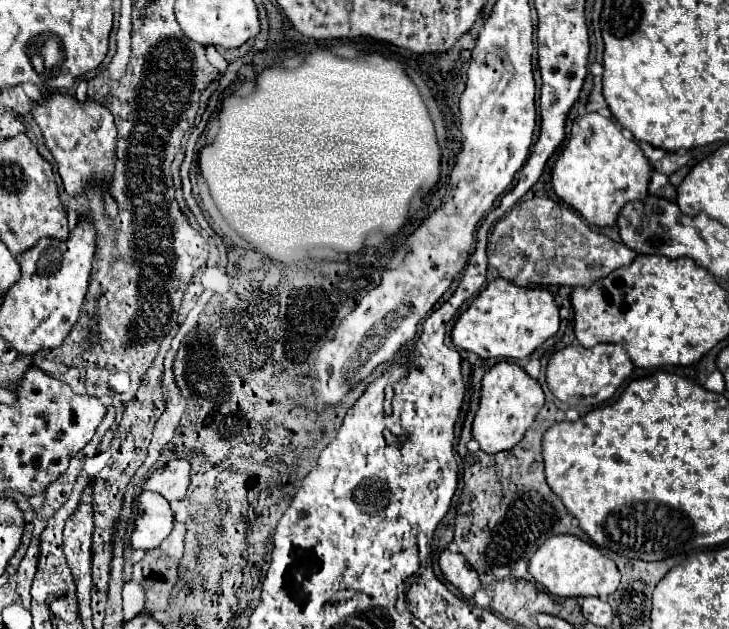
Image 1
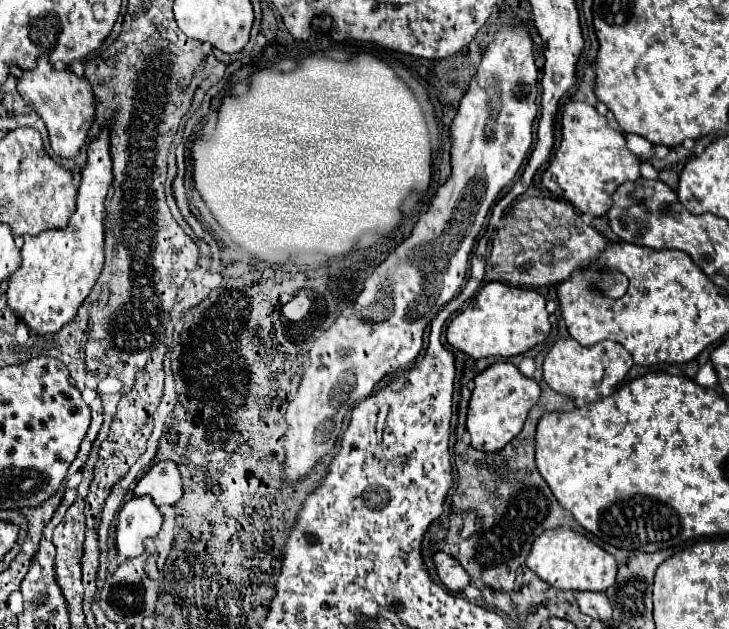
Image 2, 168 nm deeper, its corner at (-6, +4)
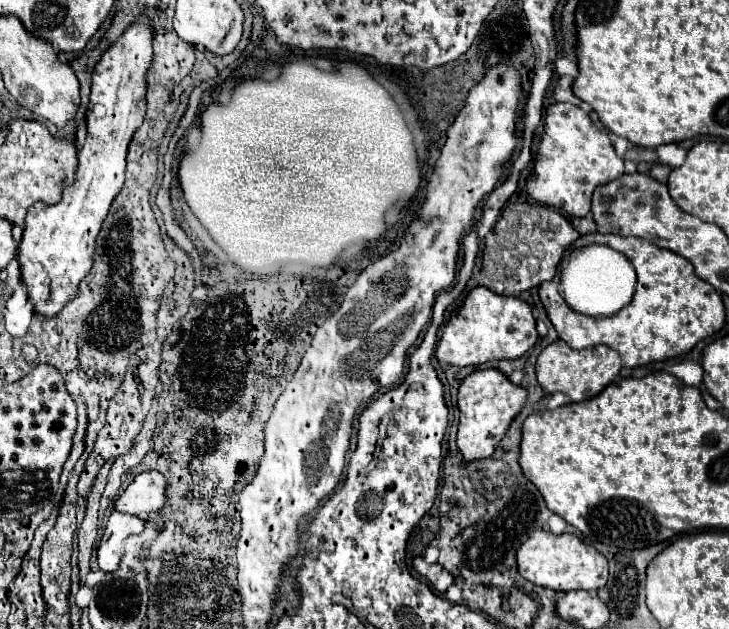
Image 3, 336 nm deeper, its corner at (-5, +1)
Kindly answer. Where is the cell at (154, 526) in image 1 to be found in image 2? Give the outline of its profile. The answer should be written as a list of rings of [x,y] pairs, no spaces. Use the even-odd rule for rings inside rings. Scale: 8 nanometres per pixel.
[[[131,498],[125,502],[117,514],[115,524],[115,548],[117,556],[133,558],[139,556],[145,546],[145,538],[153,538],[161,530],[163,516],[155,504],[147,498]]]

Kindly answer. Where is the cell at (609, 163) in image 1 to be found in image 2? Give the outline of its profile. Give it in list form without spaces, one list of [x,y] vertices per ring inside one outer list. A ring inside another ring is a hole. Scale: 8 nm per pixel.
[[[569,100],[561,110],[561,144],[555,150],[555,156],[549,162],[549,168],[543,172],[543,186],[571,202],[581,214],[587,216],[605,216],[611,208],[611,192],[623,180],[637,180],[641,160],[629,152],[627,142],[621,132],[613,130],[605,116],[599,116],[597,110],[585,102]]]

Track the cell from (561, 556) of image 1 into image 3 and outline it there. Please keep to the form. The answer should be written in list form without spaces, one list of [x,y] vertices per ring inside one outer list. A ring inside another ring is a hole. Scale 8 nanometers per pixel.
[[[534,531],[524,545],[518,549],[518,573],[542,587],[550,587],[556,591],[598,591],[606,585],[608,579],[608,561],[596,551],[592,545],[584,543],[576,535],[554,535],[550,531]]]

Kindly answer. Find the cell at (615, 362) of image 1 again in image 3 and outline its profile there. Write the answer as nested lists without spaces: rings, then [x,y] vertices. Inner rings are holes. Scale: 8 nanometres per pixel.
[[[560,339],[550,343],[536,361],[536,377],[538,377],[538,383],[544,387],[544,391],[546,393],[562,391],[572,401],[592,399],[614,381],[620,369],[622,369],[622,359],[618,351],[608,349],[606,345],[596,345],[596,347],[586,347],[586,349],[576,351]]]

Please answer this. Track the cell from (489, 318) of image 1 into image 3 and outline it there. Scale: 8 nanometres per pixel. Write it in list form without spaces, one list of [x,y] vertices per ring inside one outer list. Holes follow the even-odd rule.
[[[476,287],[464,299],[460,311],[452,311],[450,321],[442,331],[442,339],[436,347],[440,363],[458,367],[482,365],[496,359],[518,359],[538,341],[536,319],[532,307],[518,297],[502,297],[488,287]]]

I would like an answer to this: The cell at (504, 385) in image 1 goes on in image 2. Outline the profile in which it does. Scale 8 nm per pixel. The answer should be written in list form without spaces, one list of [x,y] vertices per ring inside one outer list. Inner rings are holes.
[[[495,362],[473,378],[471,402],[467,410],[467,432],[471,434],[471,446],[481,452],[497,452],[509,444],[523,428],[523,420],[531,406],[537,404],[541,394],[539,384],[533,378],[523,376],[509,362]]]

